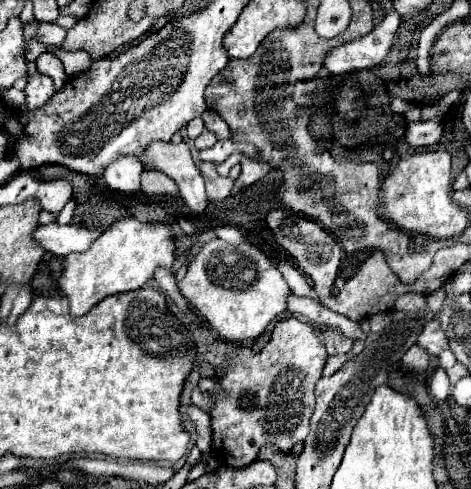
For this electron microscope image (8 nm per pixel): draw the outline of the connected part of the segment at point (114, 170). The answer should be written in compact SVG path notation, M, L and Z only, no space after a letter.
M122 156L106 168L102 178L112 190L118 190L122 194L138 194L140 174L142 174L142 162L136 160L134 156Z

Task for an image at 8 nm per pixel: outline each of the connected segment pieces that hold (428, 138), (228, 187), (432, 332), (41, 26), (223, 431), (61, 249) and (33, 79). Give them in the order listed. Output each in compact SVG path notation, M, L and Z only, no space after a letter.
M438 118L408 124L406 130L406 140L412 146L432 146L440 140L440 136L442 136L442 122Z
M200 162L200 174L206 180L206 194L208 200L224 200L232 194L236 182L228 176L220 176L216 172L216 166L210 162Z
M430 320L424 330L420 332L416 344L424 350L428 350L430 354L440 354L442 350L448 348L448 338L442 334L442 328L440 328L440 322L436 320Z
M38 22L38 34L36 38L44 44L50 46L60 46L64 40L64 28L58 24L50 24L50 22Z
M296 318L280 320L270 342L260 350L242 350L222 362L226 374L218 378L226 394L208 394L216 406L212 416L212 454L232 468L242 468L258 458L266 442L290 452L296 442L306 440L308 422L314 412L314 384L326 364L326 348L316 338L314 328Z
M58 222L38 226L32 238L48 252L56 256L68 256L70 252L84 252L106 228L88 230L84 226L62 226Z
M40 72L28 76L28 86L26 86L26 106L22 106L22 112L34 112L42 108L52 96L54 96L54 82L50 76L44 76Z

